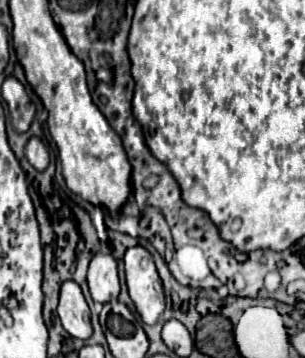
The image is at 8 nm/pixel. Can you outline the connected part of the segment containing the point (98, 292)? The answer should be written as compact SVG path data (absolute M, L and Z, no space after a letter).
M96 254L90 260L88 268L88 286L94 302L110 302L118 298L120 282L118 282L118 268L116 260L106 254Z

